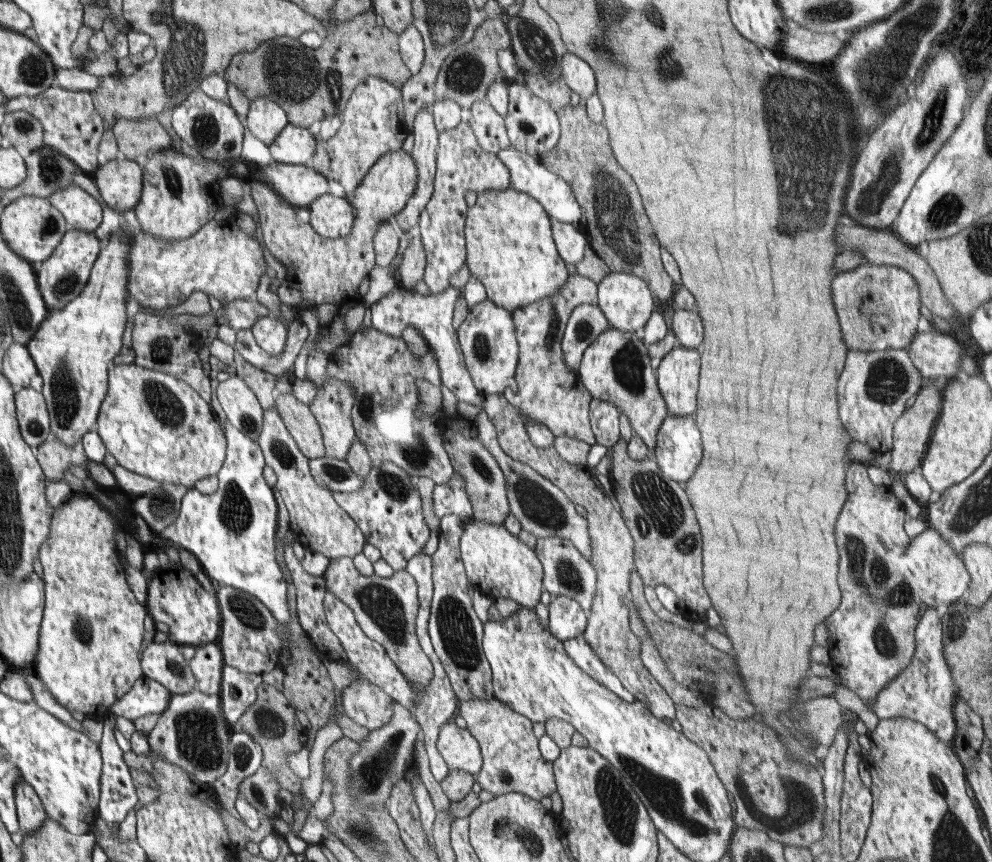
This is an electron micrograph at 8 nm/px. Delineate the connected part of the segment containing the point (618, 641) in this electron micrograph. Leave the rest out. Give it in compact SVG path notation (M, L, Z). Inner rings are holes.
M503 393L483 395L482 402L484 410L492 420L498 432L500 446L503 451L511 456L513 459L520 461L532 467L536 472L539 472L544 478L552 481L560 490L566 493L566 496L576 505L584 506L587 512L586 518L588 521L588 532L591 540L592 554L590 563L596 569L597 583L596 594L592 603L592 608L588 613L587 627L582 635L586 637L588 646L594 650L594 654L600 658L600 662L612 672L626 690L632 695L643 695L648 701L651 714L658 719L675 719L675 704L672 702L672 697L666 694L666 690L649 674L647 669L641 662L641 641L629 627L629 608L625 603L625 598L630 596L630 575L631 570L635 568L634 560L634 539L630 534L627 524L624 522L622 515L617 508L614 508L612 500L606 495L602 489L596 476L585 466L578 464L570 464L564 460L555 450L554 447L538 448L532 444L525 422L523 418L517 413L516 408L508 402L508 399Z

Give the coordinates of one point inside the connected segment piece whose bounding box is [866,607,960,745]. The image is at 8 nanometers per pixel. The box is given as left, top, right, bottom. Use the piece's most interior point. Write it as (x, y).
(924, 692)

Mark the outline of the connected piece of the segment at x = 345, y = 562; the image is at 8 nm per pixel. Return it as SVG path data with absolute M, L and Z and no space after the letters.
M346 557L331 559L322 577L327 592L331 592L353 610L360 628L371 640L384 646L392 661L398 665L400 673L404 674L416 689L428 687L434 677L434 664L423 652L416 632L415 622L419 614L420 598L412 575L402 569L395 571L390 578L380 578L374 574L364 576L355 567L354 560Z

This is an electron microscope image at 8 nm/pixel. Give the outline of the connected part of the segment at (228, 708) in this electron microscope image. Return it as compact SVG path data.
M224 665L222 670L220 700L223 702L224 719L234 726L244 712L256 702L258 686L262 675L240 672L239 669Z

